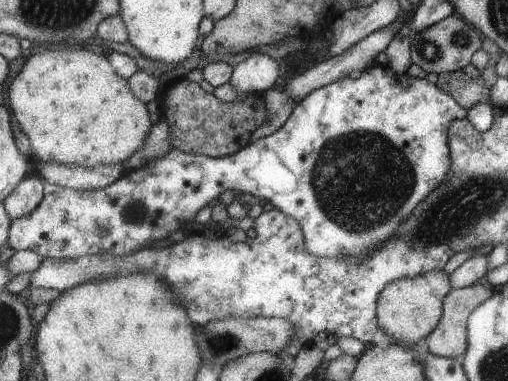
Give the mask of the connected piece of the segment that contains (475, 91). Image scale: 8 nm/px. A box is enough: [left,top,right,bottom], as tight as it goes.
[434,64,490,109]

